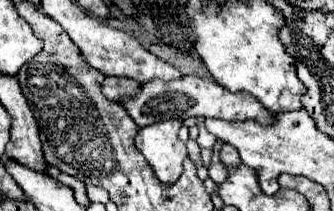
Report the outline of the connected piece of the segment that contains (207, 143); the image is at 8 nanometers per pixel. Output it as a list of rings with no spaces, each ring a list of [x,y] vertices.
[[[200,123],[198,125],[198,129],[200,129],[200,135],[198,135],[198,145],[202,147],[202,149],[212,149],[214,147],[214,143],[216,143],[216,137],[212,135],[212,133],[208,133],[206,131],[206,127]]]

